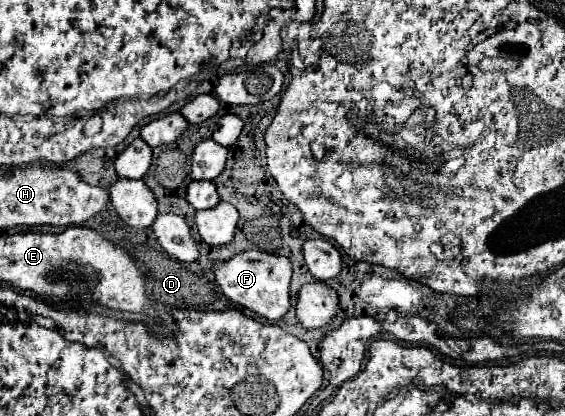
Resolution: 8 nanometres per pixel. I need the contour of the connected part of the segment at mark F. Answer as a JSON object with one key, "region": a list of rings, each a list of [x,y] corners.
{"region":[[[245,251],[233,255],[229,261],[215,261],[213,275],[221,291],[241,307],[265,317],[269,323],[279,321],[289,311],[289,281],[291,281],[291,261],[287,257]]]}

